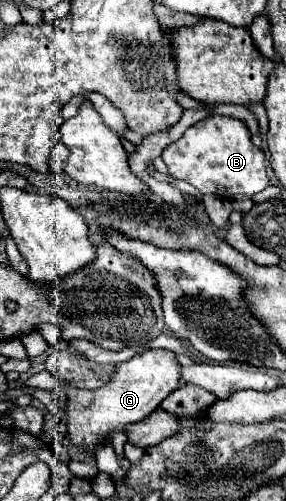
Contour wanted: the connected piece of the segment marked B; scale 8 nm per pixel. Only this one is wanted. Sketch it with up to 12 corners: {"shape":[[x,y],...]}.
{"shape":[[211,115],[161,159],[215,197],[269,185],[247,125]]}

